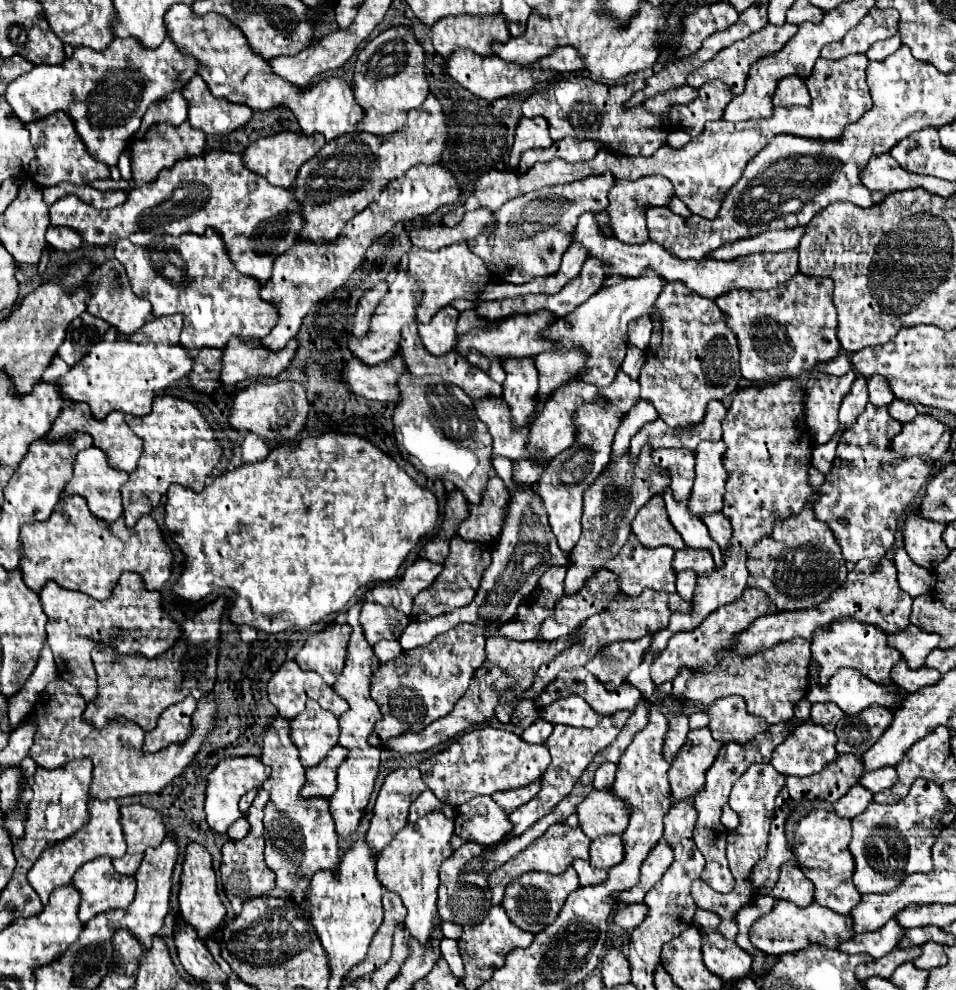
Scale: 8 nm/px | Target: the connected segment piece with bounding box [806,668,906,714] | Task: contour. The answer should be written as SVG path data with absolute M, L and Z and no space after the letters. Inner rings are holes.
M840 668L826 686L810 686L806 698L816 702L834 702L844 714L856 714L872 704L896 710L906 700L906 692L896 684L880 686L854 668Z

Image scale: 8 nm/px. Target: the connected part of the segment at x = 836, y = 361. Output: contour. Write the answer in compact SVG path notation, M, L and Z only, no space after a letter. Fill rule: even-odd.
M840 354L840 356L834 356L828 364L818 364L816 368L822 370L822 372L828 372L828 374L836 374L836 376L840 376L840 374L846 374L846 372L850 370L850 360L848 360L848 356Z

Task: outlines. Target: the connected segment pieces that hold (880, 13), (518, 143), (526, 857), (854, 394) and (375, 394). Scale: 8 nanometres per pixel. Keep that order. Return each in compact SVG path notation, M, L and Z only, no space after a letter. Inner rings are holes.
M872 8L862 18L862 22L856 28L852 28L840 42L824 46L822 56L828 60L840 60L848 54L866 52L874 42L892 38L898 32L898 22L900 16L894 8Z
M542 116L534 118L523 117L515 132L508 165L515 170L518 168L520 156L526 150L549 146L552 146L552 140L548 136L548 124L546 124L546 120Z
M554 824L550 826L536 842L532 842L528 848L524 848L524 852L520 852L518 856L514 856L512 860L508 860L506 864L502 864L500 868L496 868L494 872L488 874L488 886L492 890L492 904L500 904L502 896L504 896L504 888L510 880L514 880L516 876L530 872L530 870L538 870L538 872L548 872L548 874L560 874L564 872L576 858L580 860L588 860L590 854L590 838L584 836L584 832L580 828L572 828L568 824Z
M858 376L856 382L852 384L848 396L844 396L842 404L840 404L840 424L844 428L850 428L856 420L856 416L860 416L860 412L864 412L868 404L868 390L866 390L866 378Z
M400 354L376 366L366 366L360 360L350 358L340 372L340 380L350 388L352 394L360 398L376 402L398 402L400 392L396 380L404 372L406 364Z

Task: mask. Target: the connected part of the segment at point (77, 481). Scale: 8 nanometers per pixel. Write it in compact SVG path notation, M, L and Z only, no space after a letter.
M90 446L86 450L82 450L76 460L74 460L74 476L68 482L68 486L64 488L64 494L78 494L82 498L86 498L88 508L92 512L92 516L112 524L116 518L122 516L122 498L120 498L120 486L126 484L128 474L114 470L108 466L108 458L104 456L104 452L100 452L98 448Z

